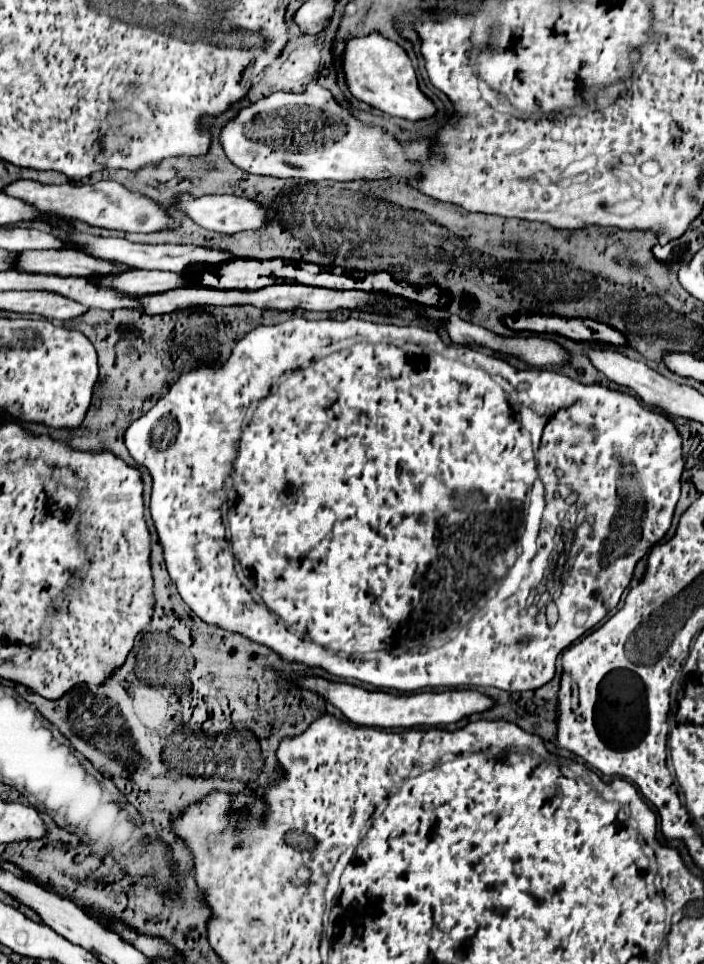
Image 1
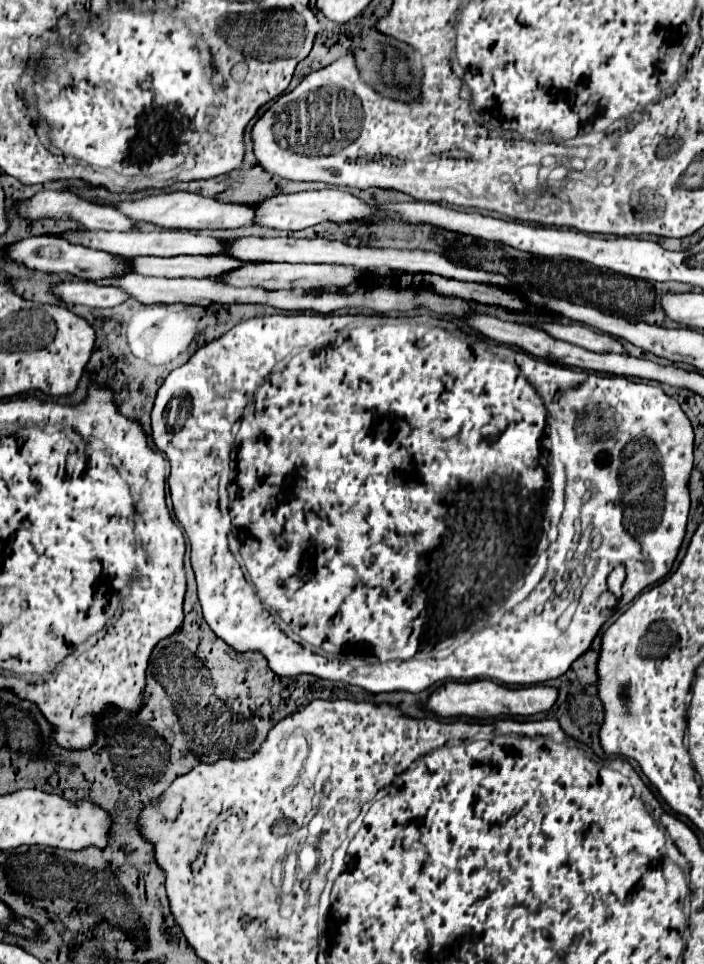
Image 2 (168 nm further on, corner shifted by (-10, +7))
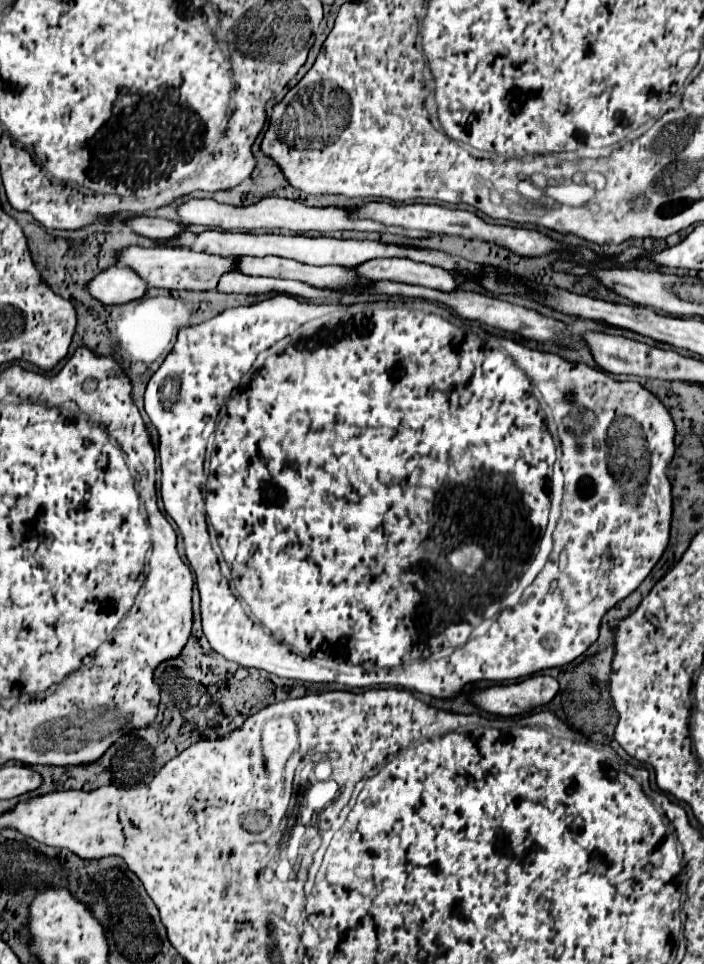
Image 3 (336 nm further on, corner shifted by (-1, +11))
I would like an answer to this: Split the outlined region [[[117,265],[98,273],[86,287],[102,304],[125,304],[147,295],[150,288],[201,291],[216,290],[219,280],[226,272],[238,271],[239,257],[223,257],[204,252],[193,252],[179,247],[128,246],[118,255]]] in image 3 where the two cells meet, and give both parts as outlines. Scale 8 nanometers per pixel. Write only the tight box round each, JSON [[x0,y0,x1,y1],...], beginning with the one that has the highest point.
[[116,246,239,291],[86,263,150,305]]

